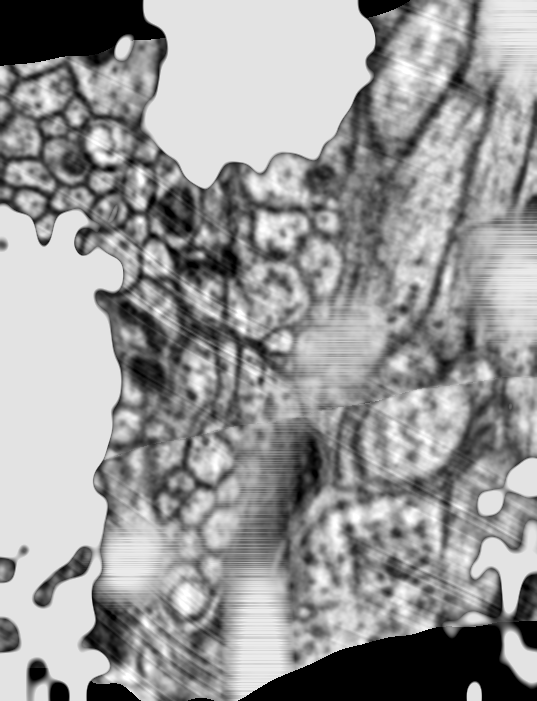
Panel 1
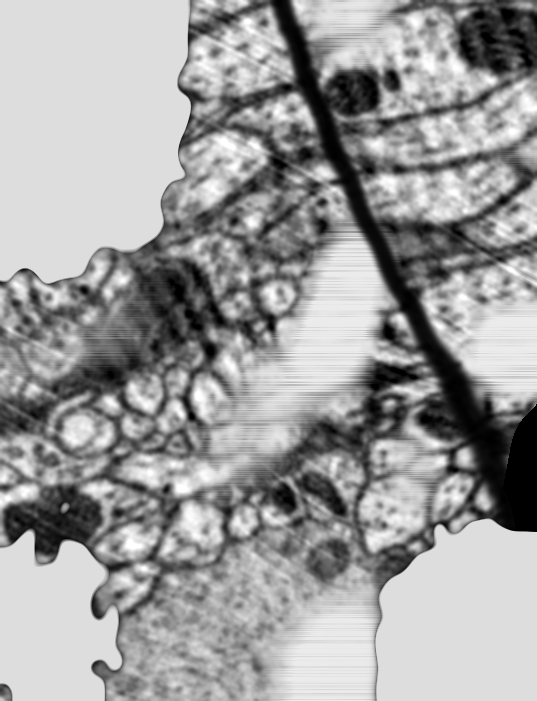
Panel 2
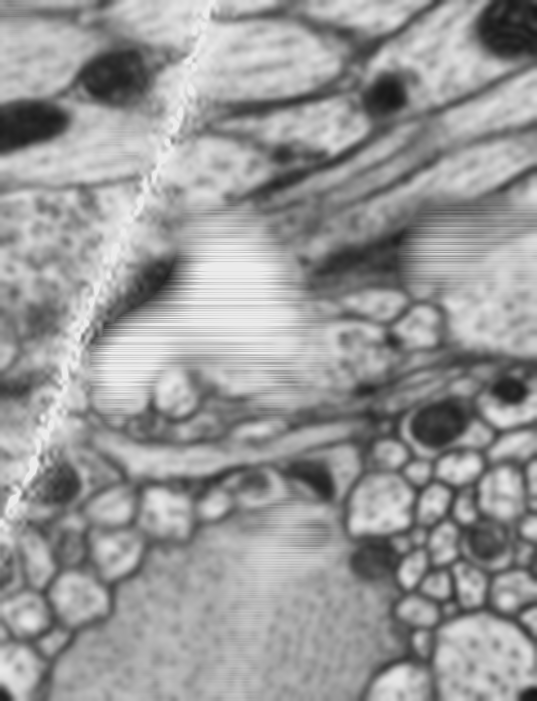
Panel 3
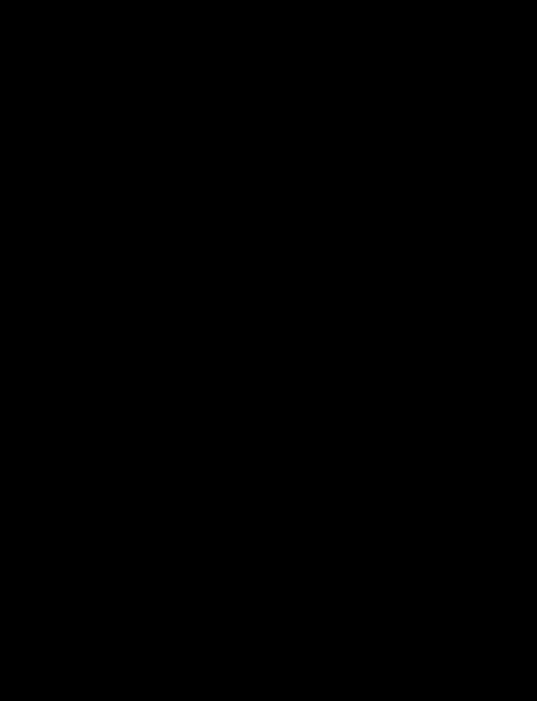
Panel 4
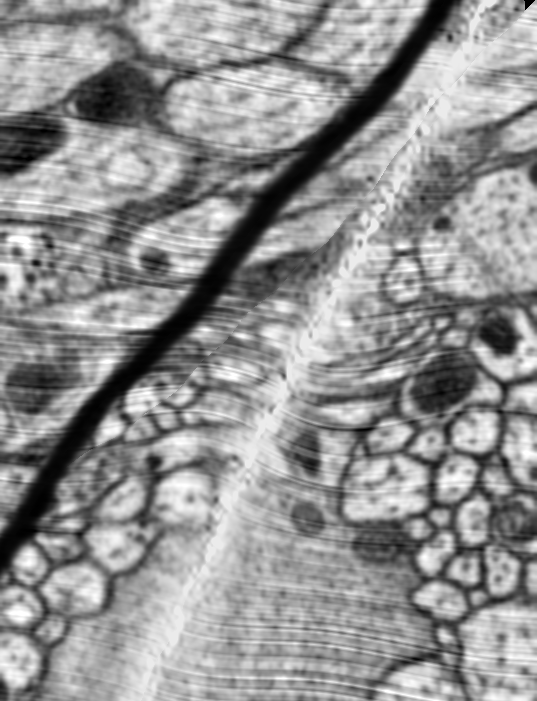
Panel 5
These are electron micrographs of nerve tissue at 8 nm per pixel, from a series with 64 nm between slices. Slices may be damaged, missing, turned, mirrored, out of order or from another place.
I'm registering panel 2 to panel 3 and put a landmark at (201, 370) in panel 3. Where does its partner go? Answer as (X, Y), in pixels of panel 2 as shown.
(229, 369)

